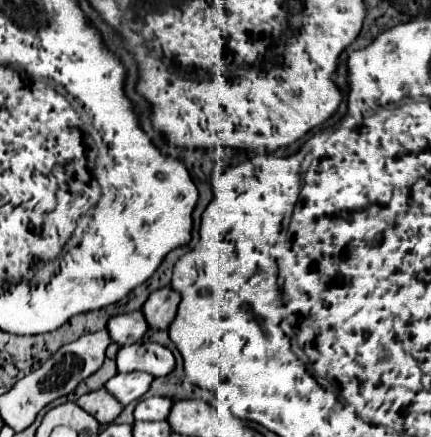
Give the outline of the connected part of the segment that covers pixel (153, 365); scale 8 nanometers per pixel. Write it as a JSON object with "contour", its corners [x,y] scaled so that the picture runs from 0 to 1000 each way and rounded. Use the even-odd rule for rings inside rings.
{"contour":[[[309,785],[285,789],[271,808],[276,854],[346,849],[360,863],[392,858],[406,844],[401,808],[369,785]]]}

